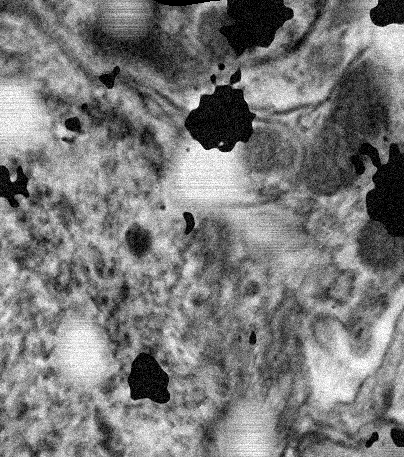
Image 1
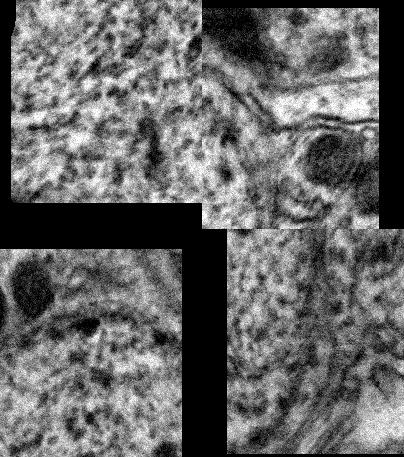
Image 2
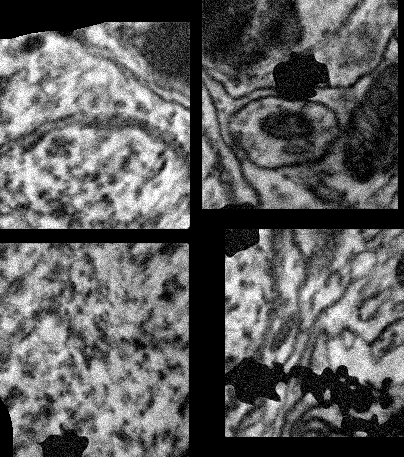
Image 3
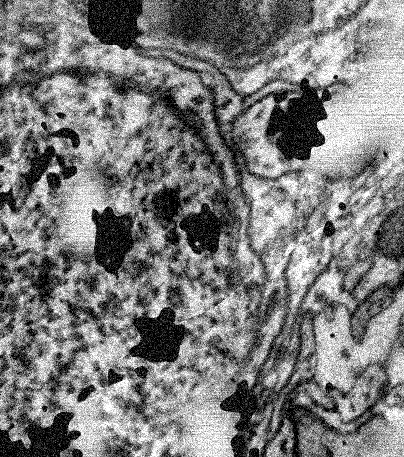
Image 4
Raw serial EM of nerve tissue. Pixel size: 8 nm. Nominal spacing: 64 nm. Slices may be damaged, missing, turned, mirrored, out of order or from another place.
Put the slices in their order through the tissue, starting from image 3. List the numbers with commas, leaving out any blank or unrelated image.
3, 4, 1, 2

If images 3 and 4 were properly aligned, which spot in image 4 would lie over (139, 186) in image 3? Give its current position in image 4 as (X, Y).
(123, 141)

